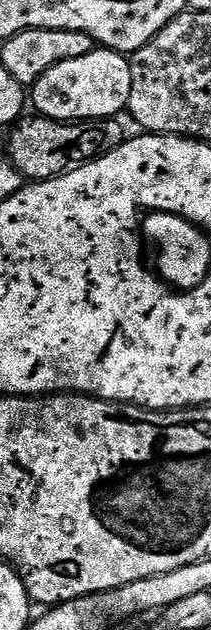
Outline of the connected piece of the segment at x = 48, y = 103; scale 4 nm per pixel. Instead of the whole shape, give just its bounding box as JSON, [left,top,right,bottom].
[31,49,131,123]

